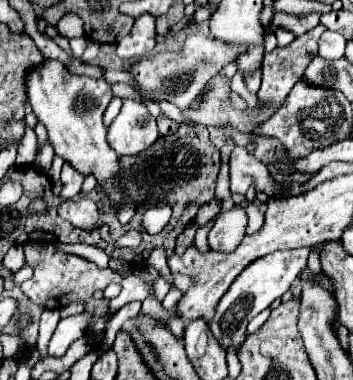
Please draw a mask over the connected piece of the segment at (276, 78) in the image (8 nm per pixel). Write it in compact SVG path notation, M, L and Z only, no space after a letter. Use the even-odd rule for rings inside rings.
M318 24L314 30L306 32L304 36L298 36L294 38L292 44L288 44L286 48L274 48L270 54L264 56L262 60L262 86L260 86L260 92L258 92L258 98L264 102L264 104L274 104L274 108L278 108L288 92L294 88L294 82L298 82L304 74L304 70L308 68L308 64L312 62L312 58L318 54L318 40L322 36L326 28L322 24Z

